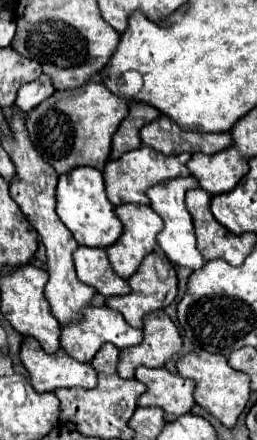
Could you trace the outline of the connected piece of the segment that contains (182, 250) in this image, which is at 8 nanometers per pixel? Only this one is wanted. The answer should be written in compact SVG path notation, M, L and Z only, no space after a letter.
M184 176L184 178L172 178L164 180L158 186L152 186L146 190L146 196L150 198L150 208L162 218L164 228L158 234L158 246L164 250L168 260L176 266L186 266L190 270L198 270L204 264L204 258L200 256L196 248L196 236L194 236L194 226L192 226L192 216L186 210L184 204L184 194L192 188L198 188L198 180L194 176Z

